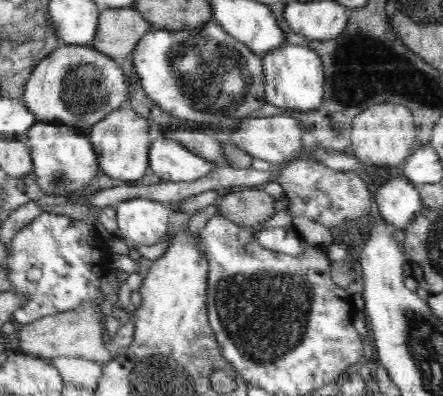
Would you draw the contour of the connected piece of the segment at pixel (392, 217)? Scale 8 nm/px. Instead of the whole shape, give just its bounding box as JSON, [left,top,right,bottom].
[376,175,423,231]

